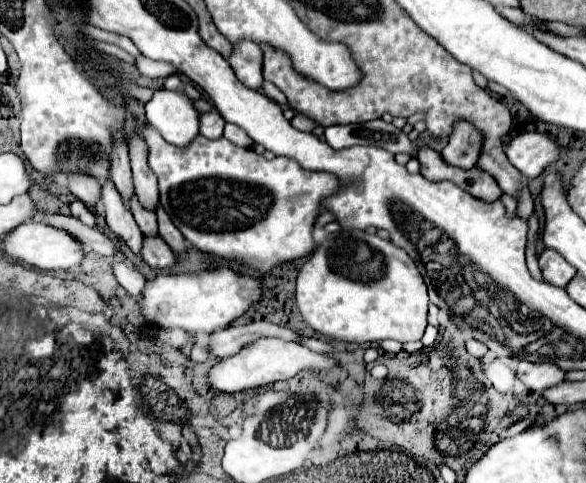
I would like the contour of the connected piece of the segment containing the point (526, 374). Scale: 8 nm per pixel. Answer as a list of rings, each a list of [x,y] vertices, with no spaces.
[[[519,361],[515,367],[515,373],[517,373],[517,379],[527,389],[539,391],[539,393],[565,381],[565,371],[559,371],[559,367],[551,367],[551,363]]]

